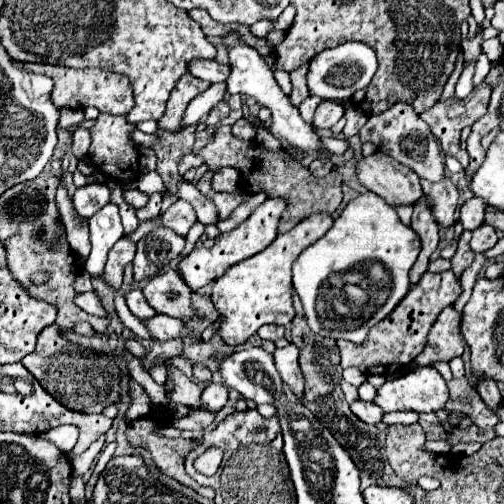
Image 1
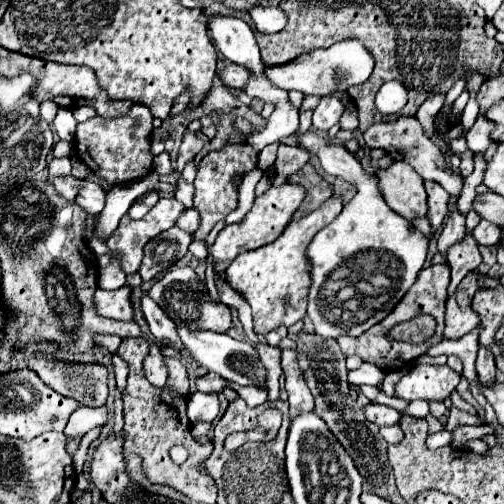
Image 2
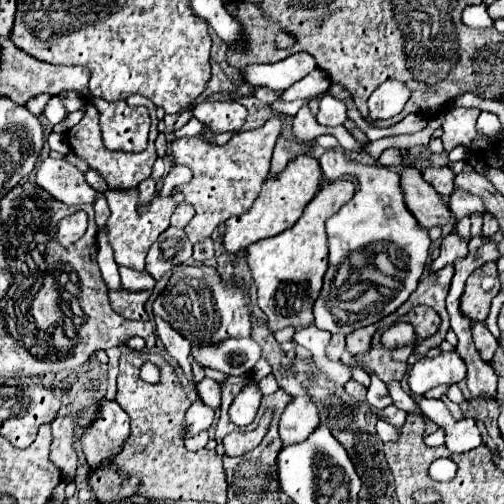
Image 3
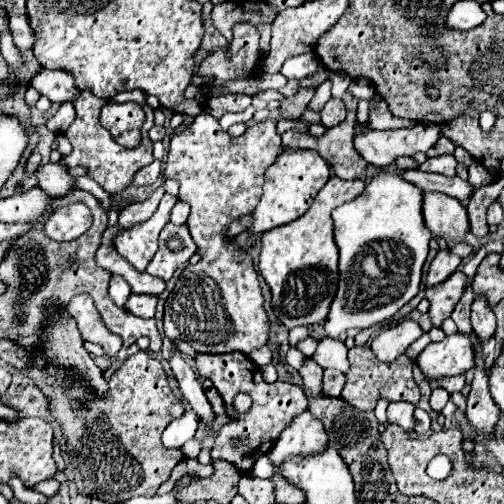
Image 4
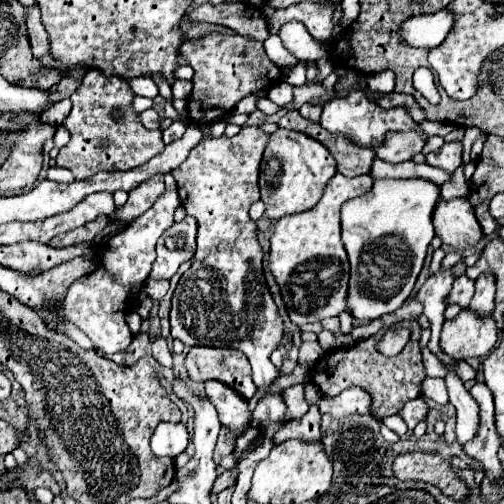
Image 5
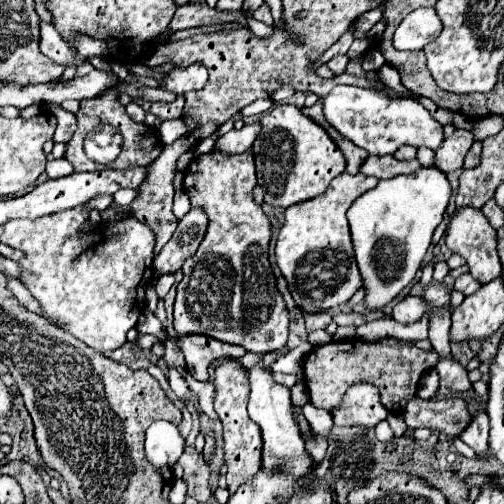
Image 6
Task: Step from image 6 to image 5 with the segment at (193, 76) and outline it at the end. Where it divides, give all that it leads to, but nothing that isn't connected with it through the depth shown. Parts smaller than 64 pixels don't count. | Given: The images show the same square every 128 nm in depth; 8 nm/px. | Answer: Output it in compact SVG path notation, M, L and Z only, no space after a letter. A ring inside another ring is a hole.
M176 80L176 84L172 86L174 98L188 98L190 92L192 92L192 82L188 80Z

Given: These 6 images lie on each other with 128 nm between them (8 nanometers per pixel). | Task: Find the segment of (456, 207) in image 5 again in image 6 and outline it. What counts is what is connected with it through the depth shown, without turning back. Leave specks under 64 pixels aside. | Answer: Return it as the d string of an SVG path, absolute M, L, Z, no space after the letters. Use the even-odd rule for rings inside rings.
M466 206L466 208L456 210L452 214L450 224L446 228L446 246L452 252L456 252L468 260L470 274L476 282L488 284L502 274L502 266L500 266L500 260L496 256L496 230L488 224L486 216L480 210Z

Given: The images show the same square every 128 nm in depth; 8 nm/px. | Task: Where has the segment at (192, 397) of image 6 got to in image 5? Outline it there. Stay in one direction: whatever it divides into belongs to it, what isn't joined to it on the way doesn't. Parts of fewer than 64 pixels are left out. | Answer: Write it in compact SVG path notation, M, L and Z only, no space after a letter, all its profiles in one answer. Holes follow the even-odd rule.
M156 336L156 340L152 342L152 356L164 366L164 368L172 368L172 352L166 346L166 340L162 336Z

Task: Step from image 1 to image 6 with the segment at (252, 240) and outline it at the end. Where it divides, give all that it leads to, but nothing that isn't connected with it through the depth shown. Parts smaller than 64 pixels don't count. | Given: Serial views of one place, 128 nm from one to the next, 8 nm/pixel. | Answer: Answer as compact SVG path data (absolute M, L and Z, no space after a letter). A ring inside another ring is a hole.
M280 104L260 118L262 132L258 134L252 150L256 158L258 184L264 188L264 202L278 208L288 208L298 202L312 200L320 196L332 178L344 172L346 160L338 146L332 144L330 136L306 120L304 114L292 104Z

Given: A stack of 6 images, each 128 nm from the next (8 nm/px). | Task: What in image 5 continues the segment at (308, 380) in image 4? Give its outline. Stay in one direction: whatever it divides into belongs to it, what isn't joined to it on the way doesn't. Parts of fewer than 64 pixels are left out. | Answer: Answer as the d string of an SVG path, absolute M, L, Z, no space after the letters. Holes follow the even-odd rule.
M312 404L304 418L288 422L288 428L280 428L278 434L274 436L274 442L280 444L286 438L300 438L300 440L316 442L316 440L320 440L320 420L319 408Z

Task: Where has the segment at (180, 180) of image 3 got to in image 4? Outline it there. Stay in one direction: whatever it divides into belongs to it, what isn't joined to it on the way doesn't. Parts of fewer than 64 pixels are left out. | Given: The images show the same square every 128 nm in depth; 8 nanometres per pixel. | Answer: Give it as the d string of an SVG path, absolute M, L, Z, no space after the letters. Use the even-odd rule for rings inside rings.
M164 186L156 188L156 190L152 192L152 196L146 198L144 202L136 202L136 204L126 206L126 208L120 212L118 224L116 224L114 228L108 228L108 230L104 232L102 244L108 244L108 246L110 246L110 244L112 244L112 238L114 238L120 230L130 228L130 226L134 226L134 224L138 224L138 222L148 220L148 218L156 212L156 206L160 204L160 198L162 198L162 196L164 196Z

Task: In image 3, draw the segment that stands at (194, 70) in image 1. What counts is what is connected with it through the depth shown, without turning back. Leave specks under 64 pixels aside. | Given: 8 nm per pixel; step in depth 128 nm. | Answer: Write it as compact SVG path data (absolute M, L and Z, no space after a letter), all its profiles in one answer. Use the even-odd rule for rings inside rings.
M300 52L276 64L250 64L242 68L240 74L252 88L270 88L282 92L308 76L312 70L316 70L316 62L312 60L312 56Z

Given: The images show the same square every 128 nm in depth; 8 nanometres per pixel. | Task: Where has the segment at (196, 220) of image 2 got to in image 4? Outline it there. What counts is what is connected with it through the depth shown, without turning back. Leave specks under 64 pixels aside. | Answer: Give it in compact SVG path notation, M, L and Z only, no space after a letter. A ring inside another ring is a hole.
M182 200L176 202L176 206L172 208L172 216L170 216L170 222L172 224L184 224L188 220L188 214L190 214L190 206L184 204Z

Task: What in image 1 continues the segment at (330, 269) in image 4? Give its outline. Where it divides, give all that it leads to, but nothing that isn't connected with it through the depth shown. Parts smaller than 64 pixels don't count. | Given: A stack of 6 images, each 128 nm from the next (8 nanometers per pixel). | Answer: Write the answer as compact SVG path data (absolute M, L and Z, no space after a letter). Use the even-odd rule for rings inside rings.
M316 214L308 220L302 220L296 228L276 236L276 240L256 256L242 260L240 264L234 264L226 270L224 276L220 276L214 282L210 300L218 312L220 326L218 334L224 344L228 346L240 346L250 340L252 334L258 332L264 324L288 324L292 322L292 316L296 316L292 306L292 264L302 254L304 248L312 246L316 240L320 240L330 228L332 228L332 216Z

